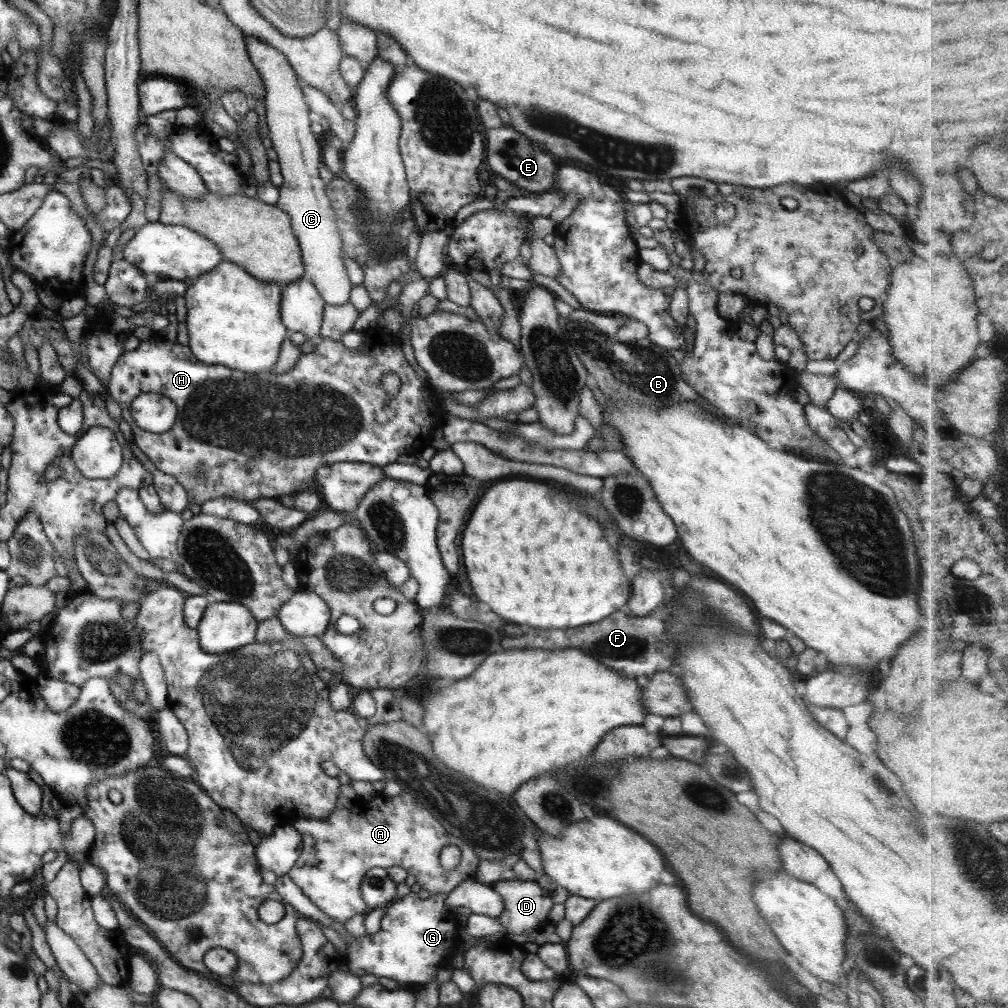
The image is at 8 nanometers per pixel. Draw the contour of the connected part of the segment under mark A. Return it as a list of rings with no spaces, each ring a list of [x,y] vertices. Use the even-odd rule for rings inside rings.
[[[375,792],[373,796],[365,800],[357,800],[355,805],[346,809],[342,805],[333,807],[333,810],[323,820],[298,818],[292,820],[290,825],[299,833],[302,842],[301,852],[293,863],[291,870],[286,874],[295,886],[332,922],[345,924],[355,914],[365,914],[369,907],[360,898],[360,884],[363,875],[370,868],[389,868],[400,866],[407,874],[413,874],[416,882],[420,885],[421,893],[439,894],[447,893],[460,882],[473,879],[480,855],[469,848],[467,843],[459,840],[456,836],[449,834],[436,817],[419,802],[405,792],[395,796],[387,796],[381,792]],[[453,845],[460,850],[460,861],[451,871],[447,872],[440,867],[438,856],[444,847]]]

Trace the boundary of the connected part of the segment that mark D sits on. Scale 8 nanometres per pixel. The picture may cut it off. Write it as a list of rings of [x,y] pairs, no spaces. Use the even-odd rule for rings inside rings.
[[[517,879],[501,880],[491,885],[492,889],[503,899],[503,912],[498,916],[504,932],[527,935],[544,928],[547,914],[552,906],[551,892],[540,888],[536,881],[521,881]]]

